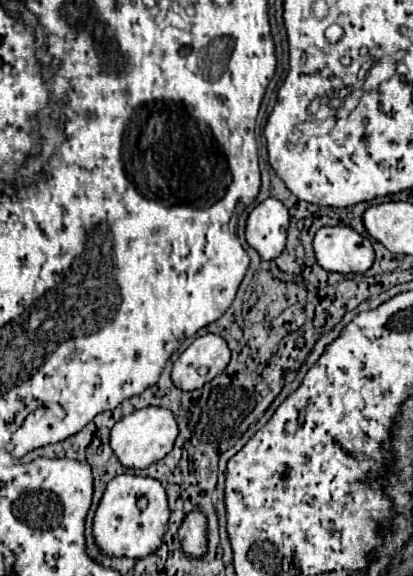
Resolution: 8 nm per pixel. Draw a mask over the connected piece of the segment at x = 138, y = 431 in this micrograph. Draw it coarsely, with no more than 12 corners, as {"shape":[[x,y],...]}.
{"shape":[[145,407],[113,425],[123,467],[145,469],[173,449],[169,409]]}

